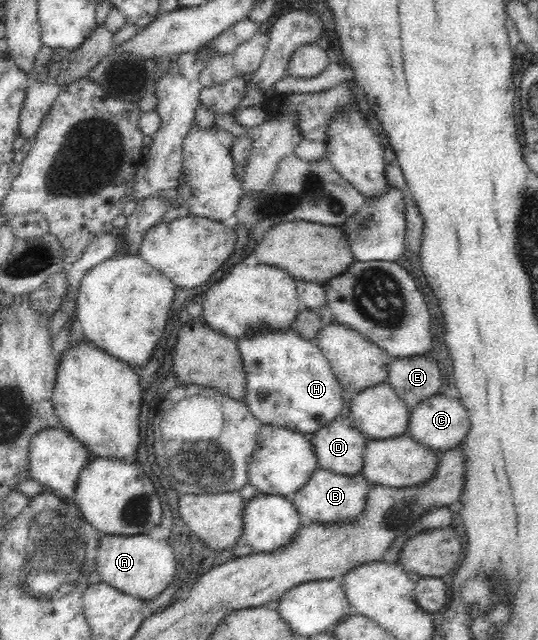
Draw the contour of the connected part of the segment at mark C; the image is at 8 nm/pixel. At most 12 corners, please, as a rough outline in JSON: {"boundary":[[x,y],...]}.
{"boundary":[[438,394],[409,408],[406,433],[440,452],[461,445],[469,414]]}

